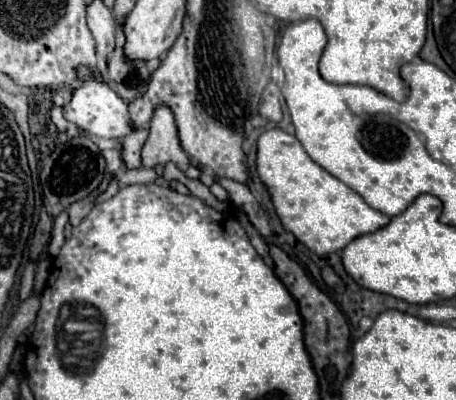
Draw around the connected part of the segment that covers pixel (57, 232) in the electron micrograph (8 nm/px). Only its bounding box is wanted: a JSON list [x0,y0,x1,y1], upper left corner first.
[50,212,68,256]

